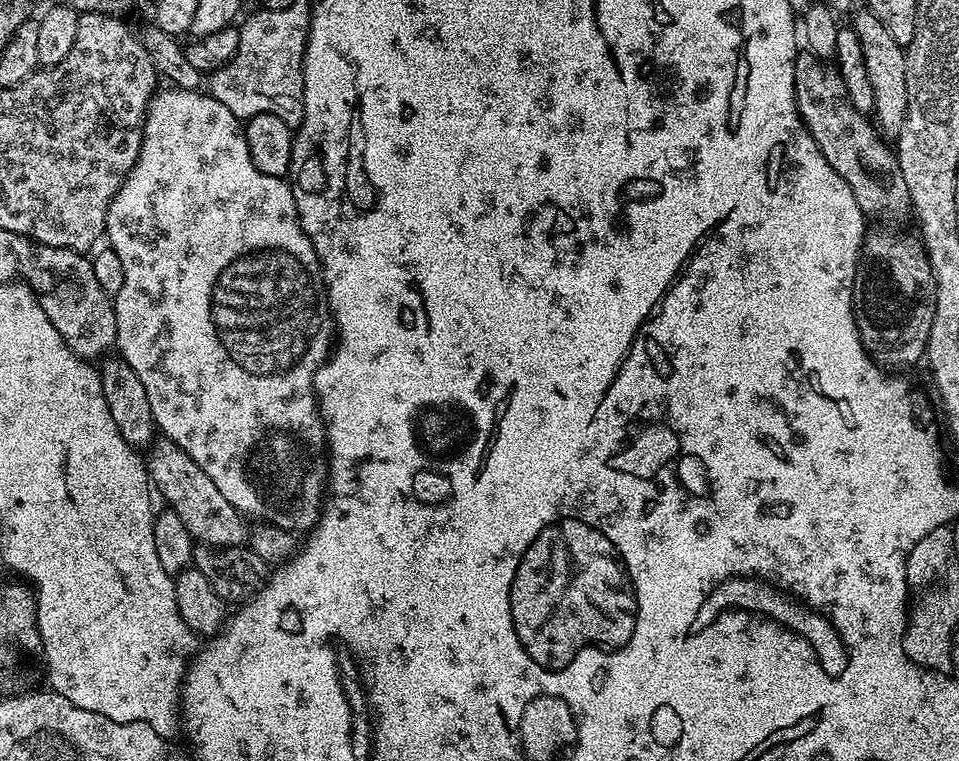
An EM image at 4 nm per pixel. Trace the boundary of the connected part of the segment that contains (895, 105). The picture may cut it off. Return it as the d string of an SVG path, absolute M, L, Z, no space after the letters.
M860 10L852 18L850 27L858 34L858 42L862 42L862 58L866 58L866 74L870 77L870 87L874 89L872 112L875 123L881 133L899 133L900 129L904 127L906 106L908 105L905 45L894 42L894 38L887 32L886 26L882 26L882 22L878 22L878 18L874 18L872 12Z

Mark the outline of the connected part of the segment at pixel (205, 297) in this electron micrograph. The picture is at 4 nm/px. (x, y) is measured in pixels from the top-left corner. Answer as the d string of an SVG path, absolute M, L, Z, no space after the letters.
M175 86L164 87L153 95L148 104L140 153L118 194L114 194L104 223L107 247L112 248L122 261L122 290L118 290L114 297L116 348L146 389L150 414L154 414L154 422L163 439L172 440L186 450L186 454L198 462L202 474L218 486L222 498L226 498L230 506L234 506L245 518L253 516L253 521L273 524L293 534L304 534L315 528L320 520L328 475L324 422L320 419L320 405L312 390L314 374L334 347L334 325L328 310L324 271L320 269L320 259L310 238L300 225L291 183L278 176L262 174L262 170L254 166L246 146L242 120L207 91L191 92Z

